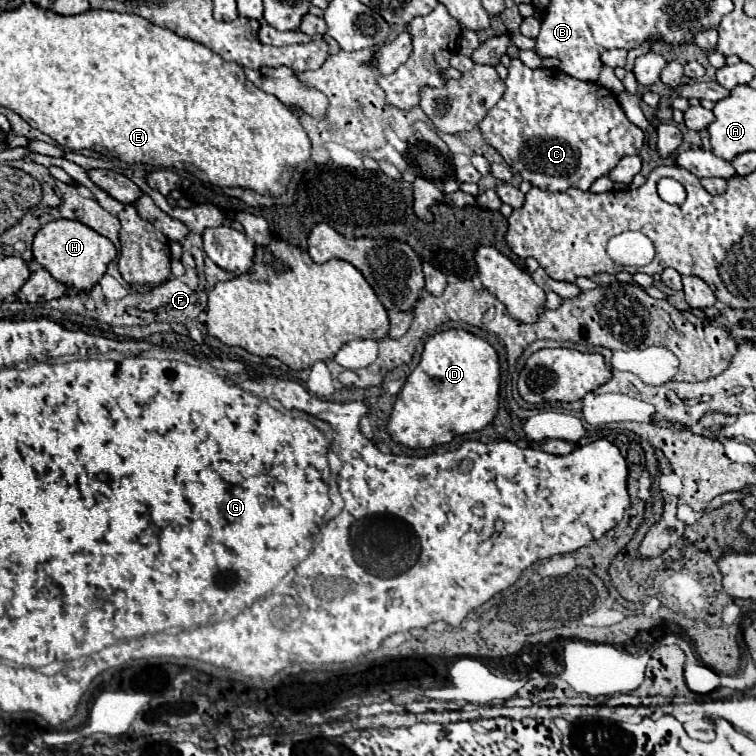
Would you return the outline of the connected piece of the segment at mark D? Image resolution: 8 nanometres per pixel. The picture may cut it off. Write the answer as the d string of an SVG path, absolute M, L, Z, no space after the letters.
M446 330L428 338L416 370L408 376L388 418L388 434L408 448L432 448L458 434L482 430L498 412L500 364L496 350L466 330Z

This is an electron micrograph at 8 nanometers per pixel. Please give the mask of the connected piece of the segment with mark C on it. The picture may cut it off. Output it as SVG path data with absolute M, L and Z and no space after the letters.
M518 58L512 60L506 78L506 92L498 104L486 114L478 124L484 140L500 152L506 164L540 190L588 190L594 180L606 176L624 156L638 154L644 146L644 132L634 126L624 110L620 108L616 96L596 82L582 82L562 74L558 68L532 70L524 66Z

